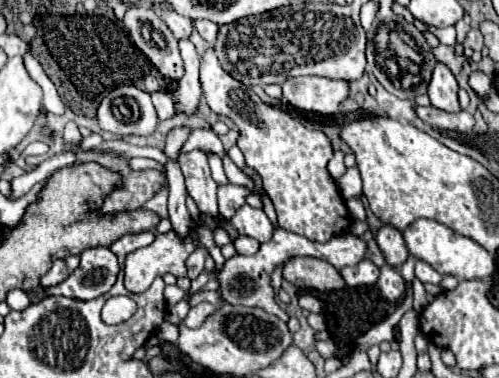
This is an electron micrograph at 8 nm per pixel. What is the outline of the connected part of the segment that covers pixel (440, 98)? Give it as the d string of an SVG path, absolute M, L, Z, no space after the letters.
M437 62L429 88L427 88L431 104L445 112L459 112L461 108L459 108L459 100L457 100L457 90L459 90L459 86L457 86L453 72L445 64Z

